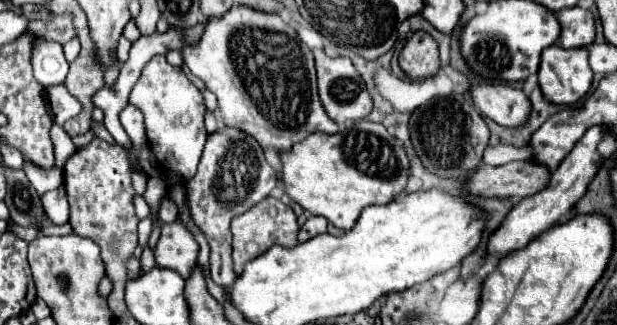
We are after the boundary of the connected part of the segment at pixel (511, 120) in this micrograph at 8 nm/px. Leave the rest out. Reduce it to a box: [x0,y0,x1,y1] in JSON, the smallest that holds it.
[468,83,530,127]

